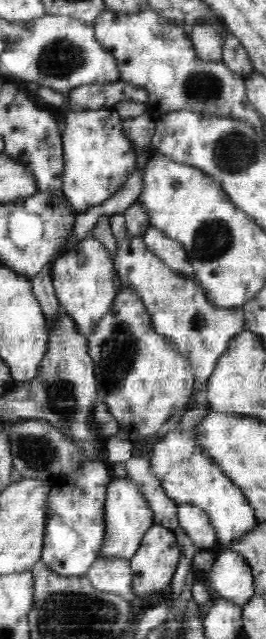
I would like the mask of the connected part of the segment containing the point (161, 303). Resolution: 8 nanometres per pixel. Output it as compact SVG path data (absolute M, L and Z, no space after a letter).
M131 236L129 242L119 244L113 262L121 285L132 288L140 297L145 311L152 318L154 331L166 336L171 344L190 360L195 373L195 405L208 407L207 385L216 369L216 363L231 345L232 337L244 330L242 306L230 309L216 308L208 301L201 285L192 278L186 278L185 285L180 289L176 288L179 277L185 278L185 275L177 274L160 256L149 250L142 236Z

